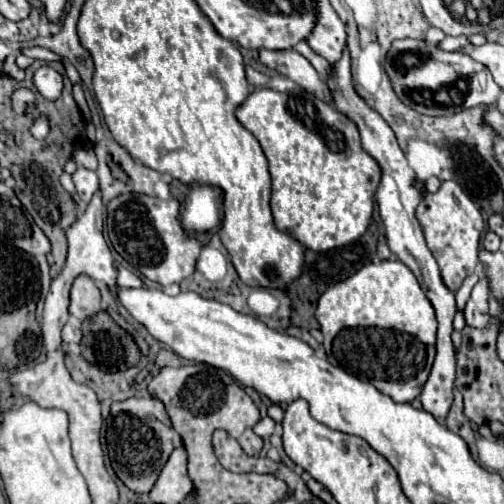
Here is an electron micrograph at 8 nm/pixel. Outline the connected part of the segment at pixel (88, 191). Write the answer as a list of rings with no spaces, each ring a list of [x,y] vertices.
[[[78,167],[72,175],[72,181],[76,185],[76,191],[84,203],[90,203],[94,193],[98,191],[98,175],[94,171],[88,171],[84,167]]]

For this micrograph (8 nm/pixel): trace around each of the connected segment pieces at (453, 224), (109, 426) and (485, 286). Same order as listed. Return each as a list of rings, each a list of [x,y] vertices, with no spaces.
[[[444,181],[436,193],[422,195],[422,201],[416,209],[416,219],[424,231],[428,249],[438,261],[444,285],[452,293],[456,293],[462,287],[462,281],[474,273],[478,263],[480,237],[484,229],[480,209],[472,203],[472,199],[460,189],[456,181]]]
[[[130,397],[124,401],[112,403],[110,417],[106,419],[106,447],[108,447],[108,457],[112,463],[112,469],[118,475],[118,479],[134,493],[150,493],[150,489],[154,487],[154,483],[156,483],[162,467],[166,465],[170,453],[176,447],[180,447],[180,435],[172,429],[172,423],[166,415],[166,409],[158,399]]]
[[[488,277],[480,279],[474,289],[472,289],[472,297],[466,303],[464,309],[464,317],[466,323],[470,327],[484,327],[490,321],[490,299],[492,299],[492,289],[490,289],[490,281]]]

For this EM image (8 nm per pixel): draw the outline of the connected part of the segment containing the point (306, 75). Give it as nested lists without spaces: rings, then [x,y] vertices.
[[[260,49],[260,63],[264,63],[268,69],[274,69],[276,73],[288,77],[290,81],[308,89],[310,93],[322,93],[326,103],[330,103],[330,105],[334,103],[328,83],[318,75],[318,71],[312,67],[312,63],[306,57],[302,57],[298,51],[294,51],[294,49],[286,49],[286,51]]]

